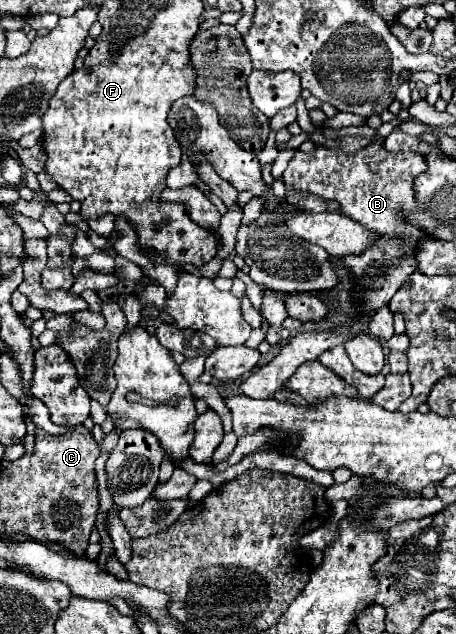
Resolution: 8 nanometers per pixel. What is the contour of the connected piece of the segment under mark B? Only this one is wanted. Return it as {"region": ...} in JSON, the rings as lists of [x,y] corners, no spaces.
{"region":[[[376,140],[356,156],[346,156],[322,146],[316,146],[314,154],[298,150],[284,172],[286,188],[312,192],[326,200],[336,200],[340,204],[340,214],[364,224],[370,230],[382,232],[382,238],[370,246],[368,252],[362,256],[344,258],[344,264],[350,268],[350,272],[354,272],[352,276],[358,286],[358,290],[352,294],[362,300],[366,310],[378,310],[386,306],[396,290],[408,280],[408,276],[416,272],[416,242],[428,236],[416,226],[404,224],[398,212],[410,212],[416,208],[412,184],[424,170],[424,156],[416,152],[388,152],[382,146],[382,140]]]}

